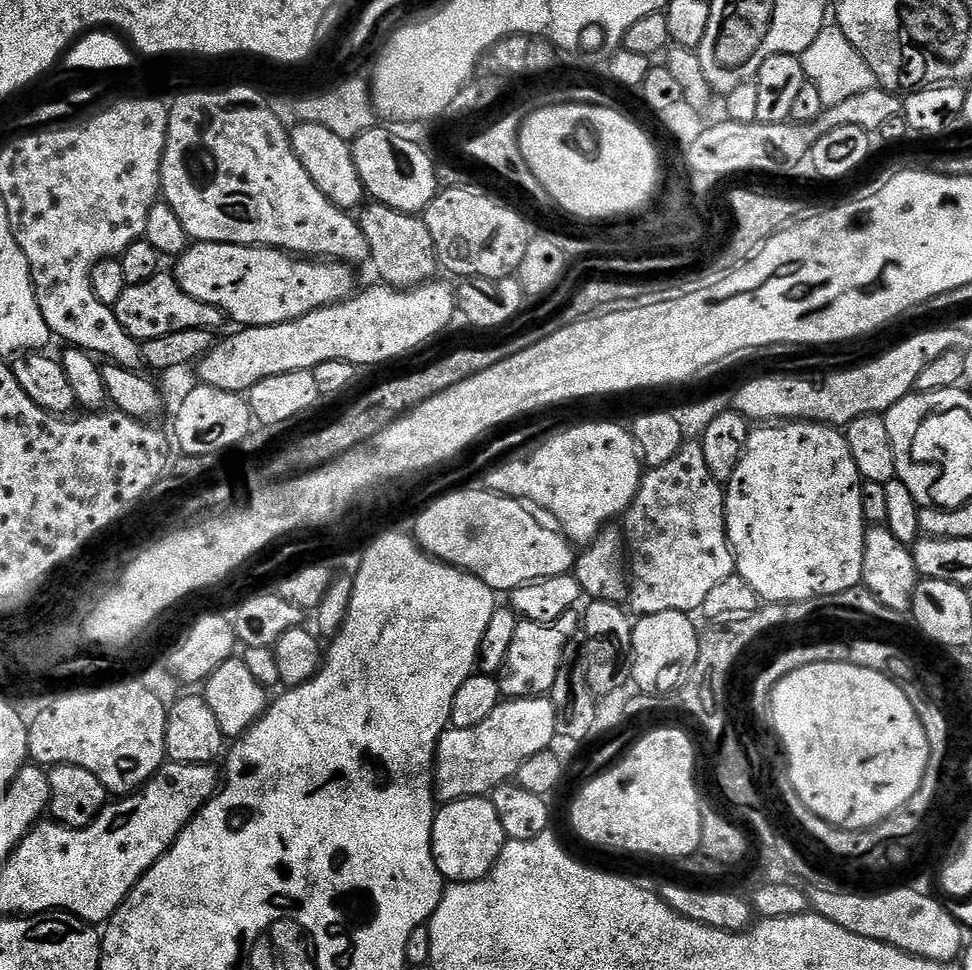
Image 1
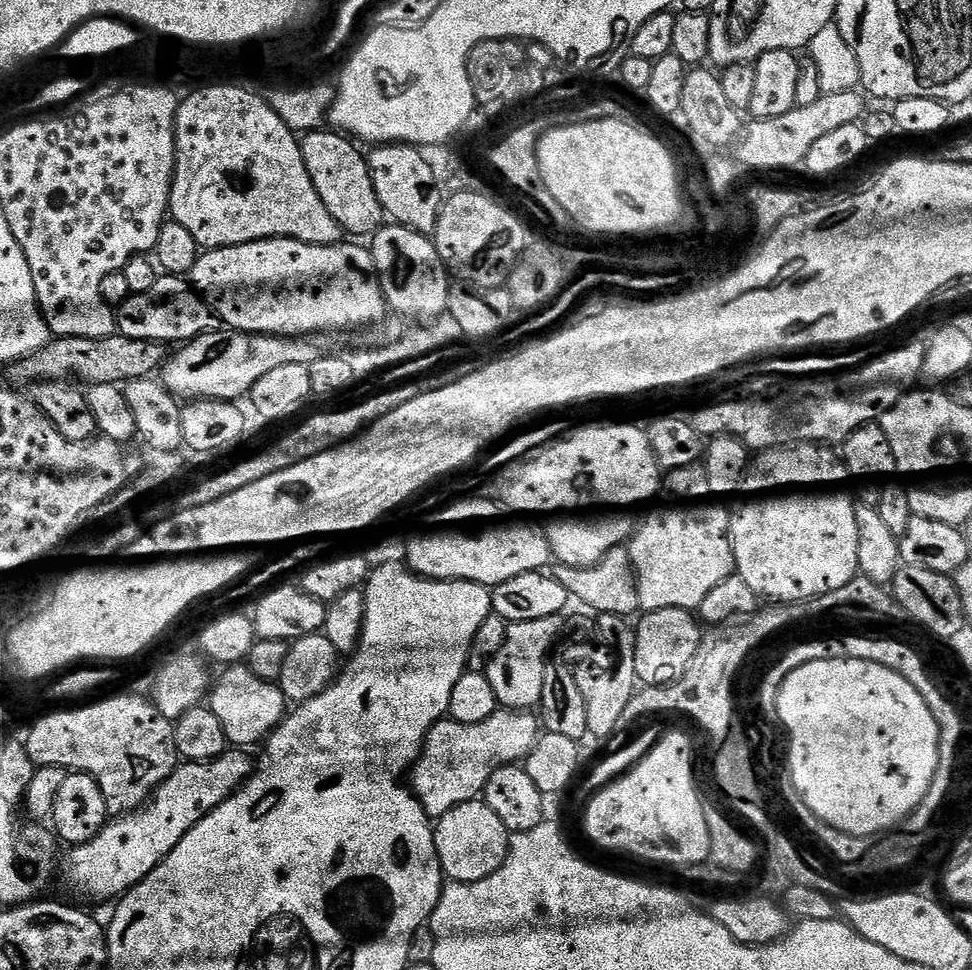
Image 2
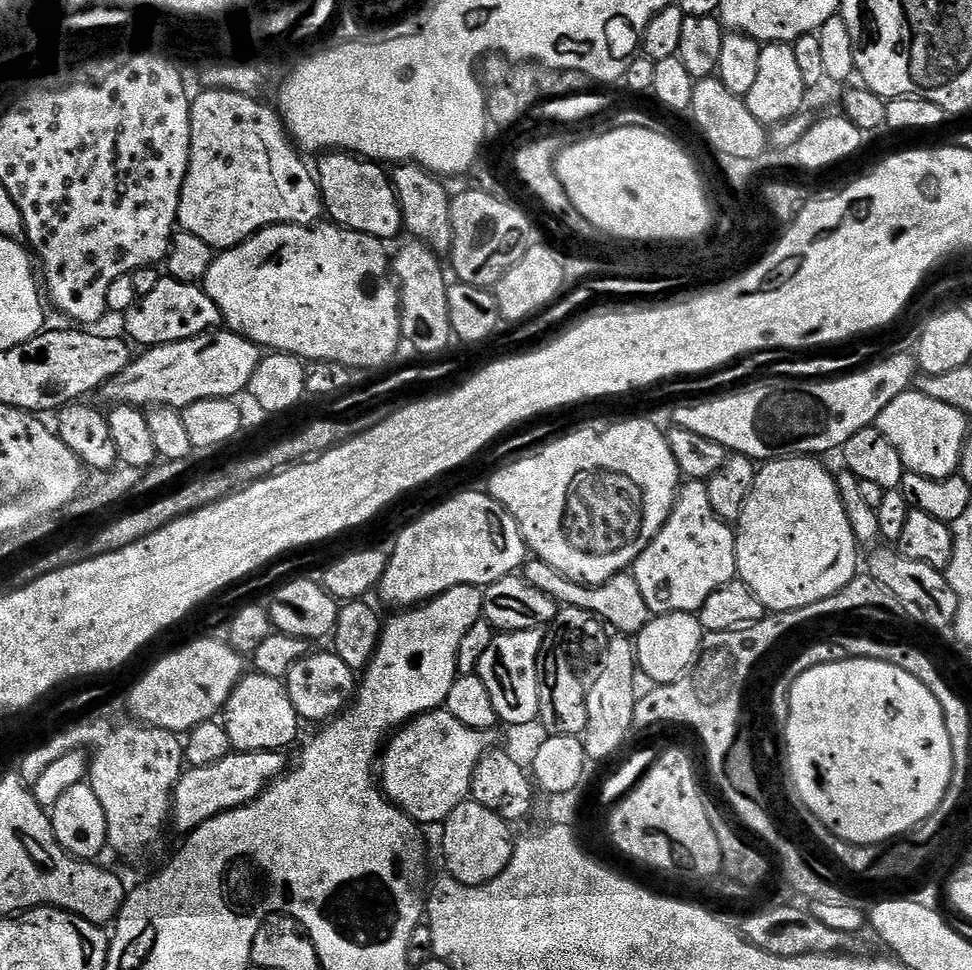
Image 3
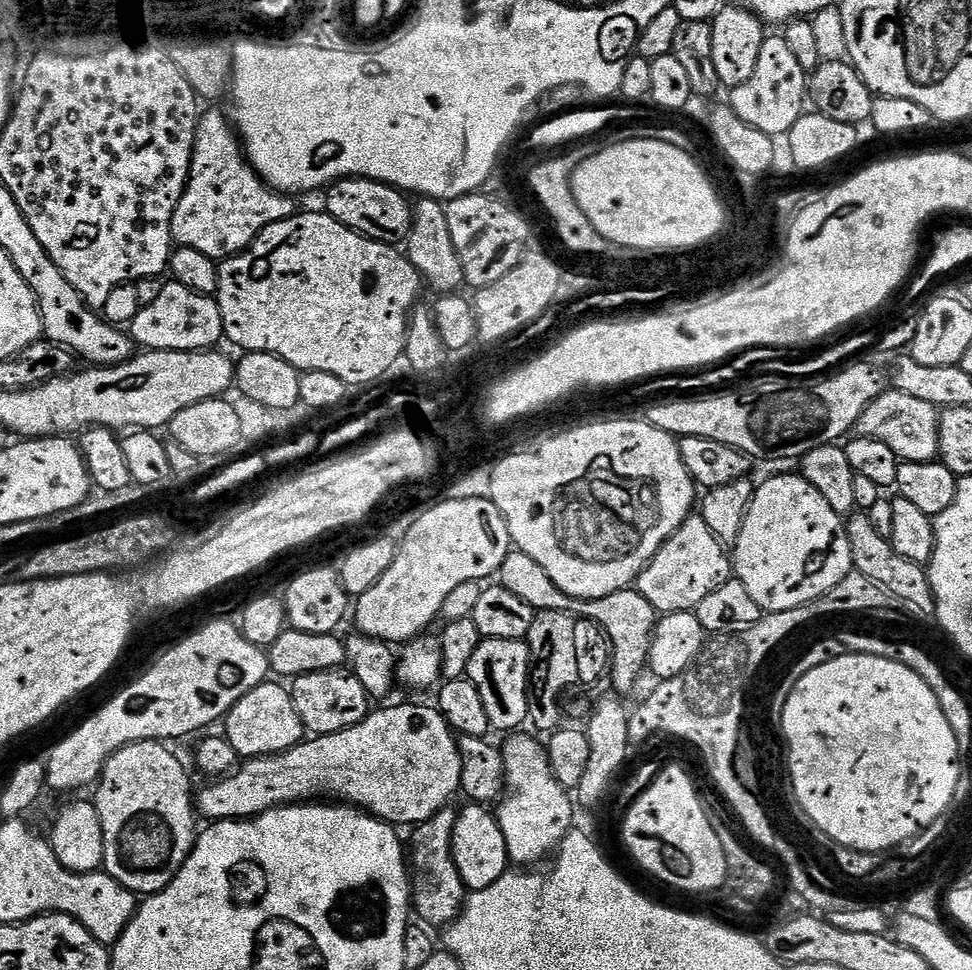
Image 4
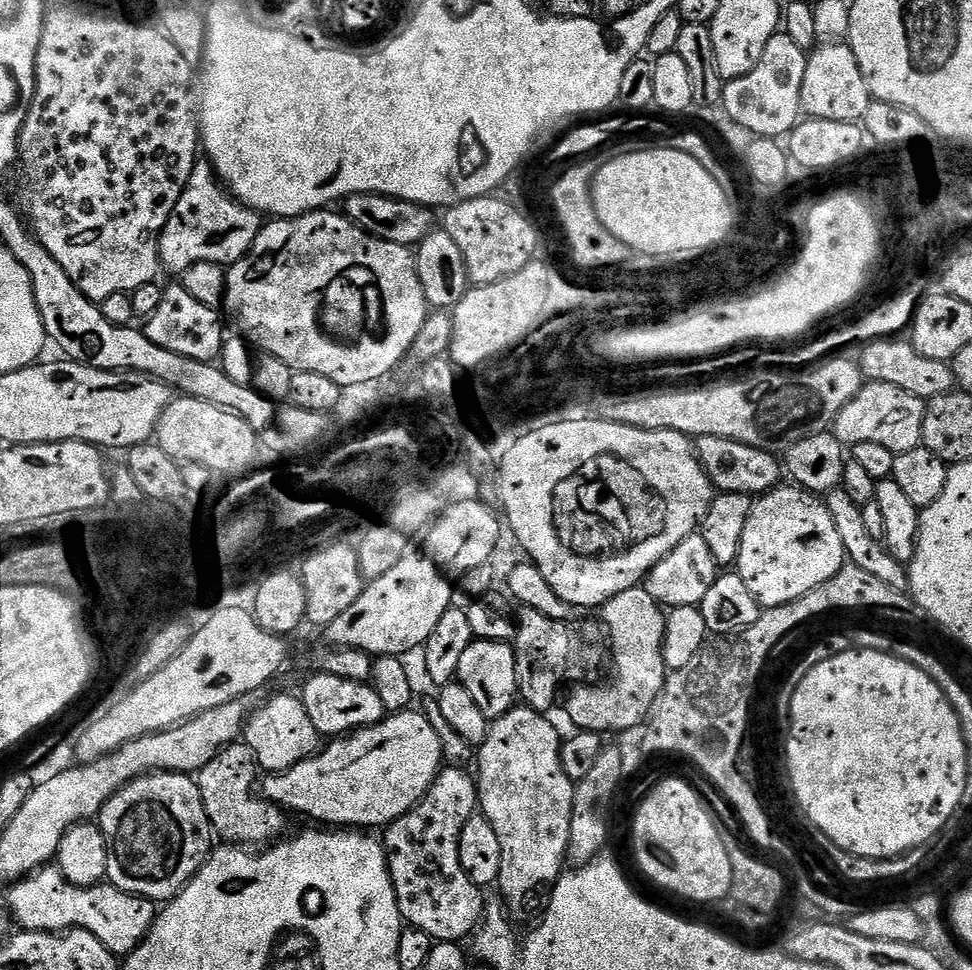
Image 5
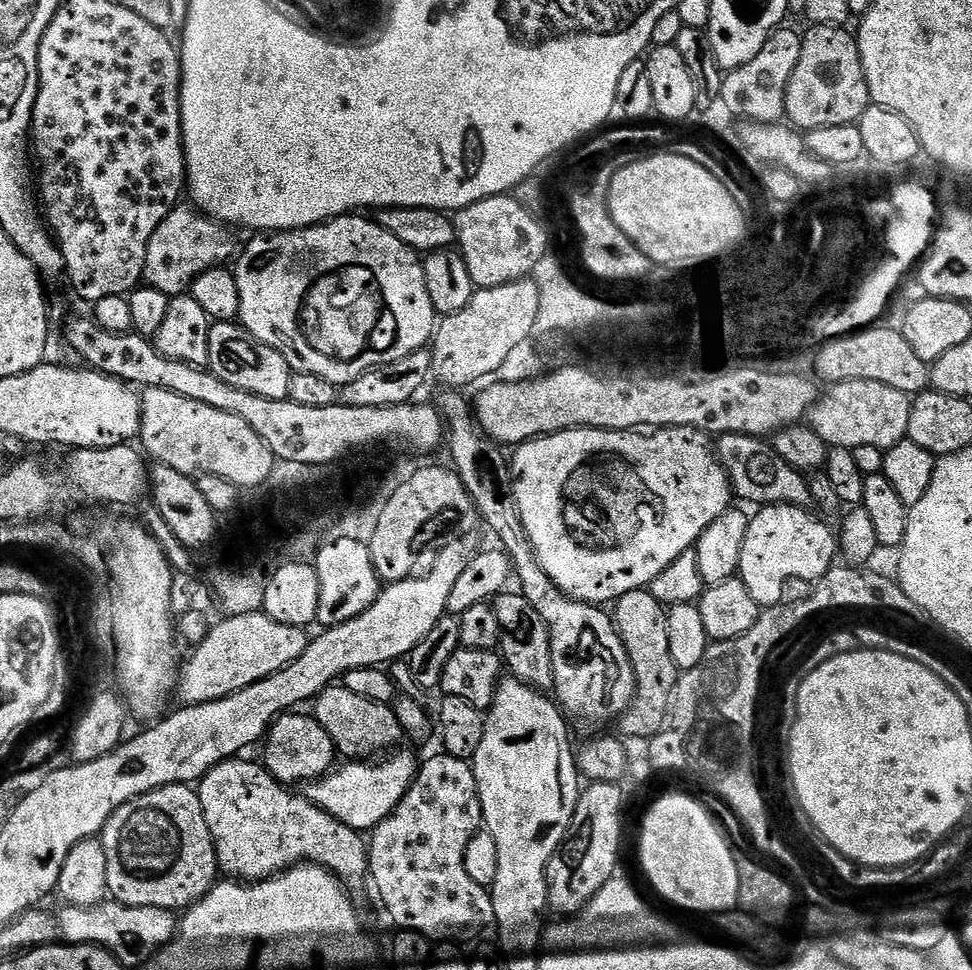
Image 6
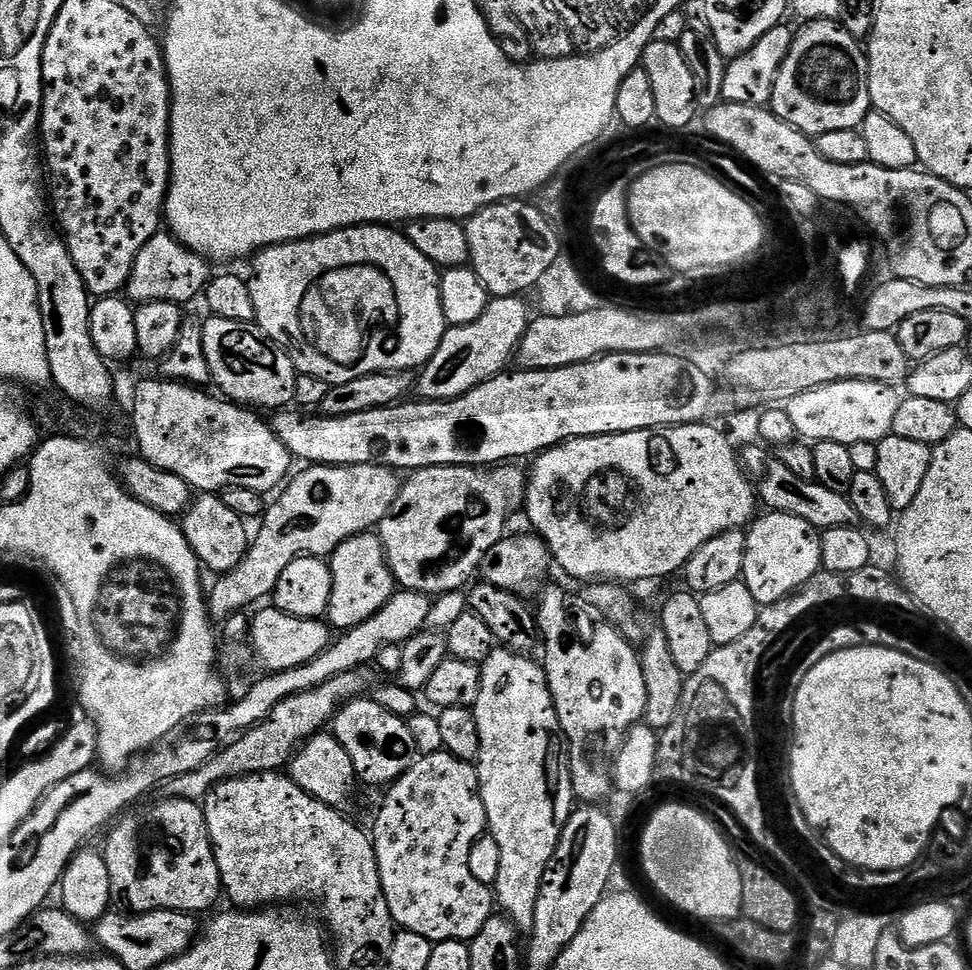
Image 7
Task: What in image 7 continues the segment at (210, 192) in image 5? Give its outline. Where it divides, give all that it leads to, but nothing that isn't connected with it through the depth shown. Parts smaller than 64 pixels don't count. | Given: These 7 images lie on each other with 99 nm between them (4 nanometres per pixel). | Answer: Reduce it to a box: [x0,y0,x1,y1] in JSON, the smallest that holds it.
[126,230,210,306]

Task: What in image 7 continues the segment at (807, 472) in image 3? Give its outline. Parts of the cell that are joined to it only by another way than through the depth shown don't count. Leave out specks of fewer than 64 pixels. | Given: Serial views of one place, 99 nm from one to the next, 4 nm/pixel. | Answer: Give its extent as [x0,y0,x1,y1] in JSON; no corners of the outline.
[742,511,821,606]

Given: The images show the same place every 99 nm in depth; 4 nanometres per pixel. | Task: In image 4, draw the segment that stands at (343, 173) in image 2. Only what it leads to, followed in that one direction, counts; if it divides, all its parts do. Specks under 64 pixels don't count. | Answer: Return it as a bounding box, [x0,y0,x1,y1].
[323,176,414,246]

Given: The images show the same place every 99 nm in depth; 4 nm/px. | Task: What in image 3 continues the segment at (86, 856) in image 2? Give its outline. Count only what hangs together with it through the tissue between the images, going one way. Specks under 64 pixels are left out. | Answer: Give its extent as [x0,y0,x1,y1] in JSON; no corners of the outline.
[170,750,289,834]

